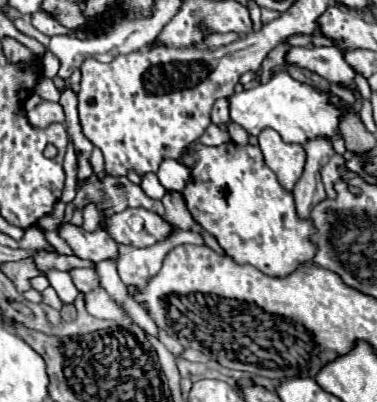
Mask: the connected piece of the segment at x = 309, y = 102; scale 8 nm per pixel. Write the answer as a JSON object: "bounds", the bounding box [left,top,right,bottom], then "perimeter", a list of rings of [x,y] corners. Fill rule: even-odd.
{"bounds":[230,73,350,145],"perimeter":[[[278,73],[268,83],[260,83],[254,89],[240,91],[230,97],[230,119],[242,125],[250,135],[258,135],[262,129],[270,127],[278,131],[286,143],[300,145],[310,141],[310,137],[326,137],[330,141],[334,135],[340,135],[338,125],[350,111],[350,105],[334,105],[330,93],[308,83],[300,83],[288,73]]]}

